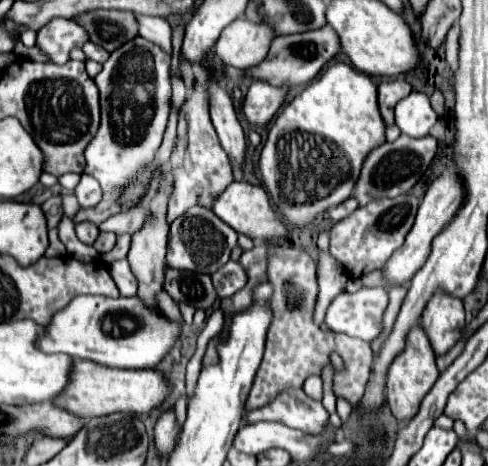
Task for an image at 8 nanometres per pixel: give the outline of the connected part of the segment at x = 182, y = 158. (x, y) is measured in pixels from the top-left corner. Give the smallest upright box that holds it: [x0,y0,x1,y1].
[168,82,232,224]

